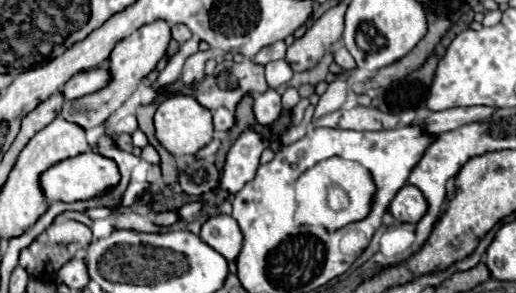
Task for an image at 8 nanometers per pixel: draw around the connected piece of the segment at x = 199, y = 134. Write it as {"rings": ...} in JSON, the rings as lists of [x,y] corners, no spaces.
{"rings":[[[170,96],[166,98],[156,114],[154,114],[154,128],[158,142],[172,154],[172,156],[192,156],[200,148],[204,148],[212,140],[212,112],[204,108],[194,96]]]}

